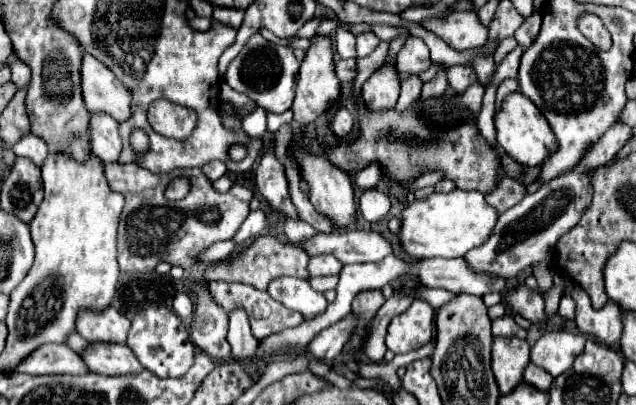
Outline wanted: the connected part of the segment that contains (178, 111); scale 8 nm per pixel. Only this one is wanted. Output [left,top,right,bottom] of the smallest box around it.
[148,99,196,139]

